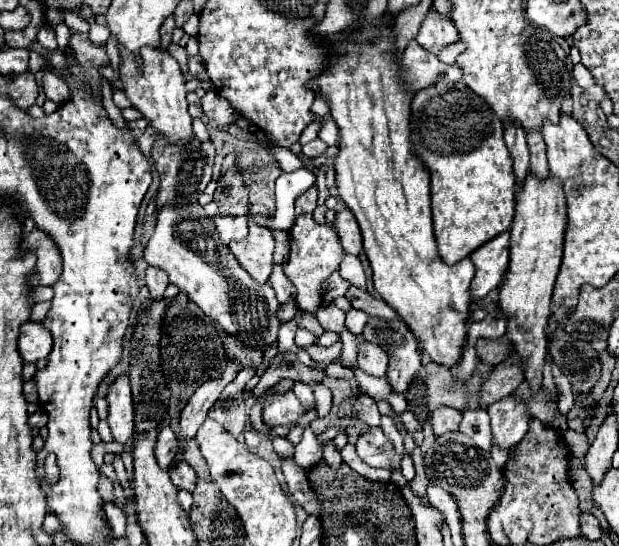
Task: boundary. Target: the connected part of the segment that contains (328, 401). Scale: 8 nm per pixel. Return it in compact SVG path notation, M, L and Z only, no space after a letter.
M318 385L313 390L314 398L316 402L316 410L318 417L325 417L332 406L332 393L330 389L324 385Z

